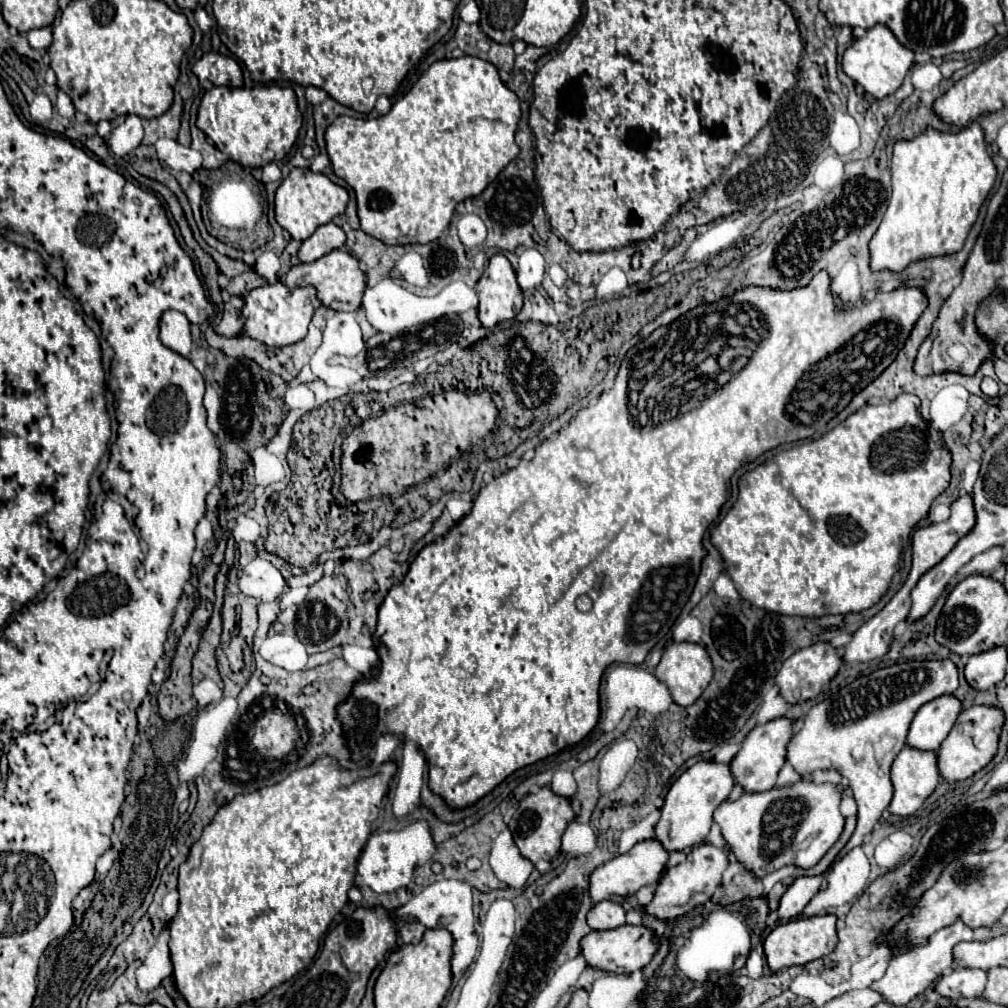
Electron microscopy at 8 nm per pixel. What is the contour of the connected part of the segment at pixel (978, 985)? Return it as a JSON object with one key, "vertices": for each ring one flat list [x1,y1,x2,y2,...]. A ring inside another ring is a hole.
{"vertices":[[960,967,960,969,954,969,948,975,944,975,936,983,936,991,950,999,980,997,984,985,986,985,986,971]]}

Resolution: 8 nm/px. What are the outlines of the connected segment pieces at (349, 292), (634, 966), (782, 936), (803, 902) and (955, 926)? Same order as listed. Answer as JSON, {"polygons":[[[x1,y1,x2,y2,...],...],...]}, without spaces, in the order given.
{"polygons":[[[334,249,328,255,312,261,312,263,298,263,286,275,286,285,306,287,312,285,318,291,318,299,324,307,332,307,336,311,356,311,362,303,362,293,366,289,366,275,358,267,358,259,350,255,346,249]],[[622,925,610,931,590,931,580,941,580,955,594,969,610,971,610,973,632,973,650,963,658,945,652,941,652,933,644,925]],[[820,915,820,917,806,917,806,919,794,919,786,925,778,925,764,941,764,953,768,967,772,971,792,967,792,965,806,965,814,959,826,957,834,951,838,943,836,937,836,915]],[[824,875,796,877,794,883,786,889,786,893,780,897,778,917,782,917,782,919,798,917,802,913,802,909,808,905,808,901,820,891,822,881,824,881]],[[960,919,944,929,938,929,934,931,930,937,928,937,928,943,926,945,914,945,914,947,908,947,906,951,898,953,888,969,886,969,886,975,882,979,878,979,876,983,872,983,872,989,882,993,882,997,896,1005,896,1007,902,1007,906,1003,910,1003,916,995,920,995,932,981,936,981,938,977,942,977,942,971,952,967,952,951,954,951,954,945,962,943,962,941,972,941,972,929,968,925,964,925]]]}

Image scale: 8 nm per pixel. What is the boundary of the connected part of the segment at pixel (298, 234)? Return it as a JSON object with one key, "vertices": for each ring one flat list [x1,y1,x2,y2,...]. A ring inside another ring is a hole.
{"vertices":[[292,169,290,175,282,181,276,191,276,221,286,229,294,239,308,239,316,227,332,221,336,215,342,215,348,203,348,191,332,183,326,175,314,173,310,169]]}

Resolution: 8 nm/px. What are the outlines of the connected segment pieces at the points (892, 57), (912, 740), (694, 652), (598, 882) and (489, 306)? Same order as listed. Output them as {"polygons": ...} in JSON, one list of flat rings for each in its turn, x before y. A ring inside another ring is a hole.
{"polygons":[[[874,25,872,29,868,29,866,35,856,39,856,43,848,47,842,57,844,73,852,77,858,85,862,85,866,93,874,95,876,99,894,93,902,85,912,63,914,63,914,51,904,47,886,25]],[[938,697,938,701,930,701,918,709,910,733,908,747,920,751,938,751,940,743,950,733,956,717,960,713,960,701,956,697]],[[672,643,664,651,658,667,658,679,666,683,672,699,688,707,712,681,712,661,706,649,698,643]],[[648,839,648,841,642,841,642,843,634,845,628,853,616,855,608,863,596,867,592,871,592,875,590,875,590,887,588,887,592,903,600,903,604,899,608,899,608,901,620,901,622,897,636,895,636,891,640,887,644,887,644,885,658,883,658,879,662,877,664,863,668,861,668,857,670,855,666,853,666,849,662,849,662,845,658,845,658,841]],[[502,253,490,259,484,275,476,283,476,293,480,297,478,317,484,327,514,319,522,309,522,289,510,261]]]}

